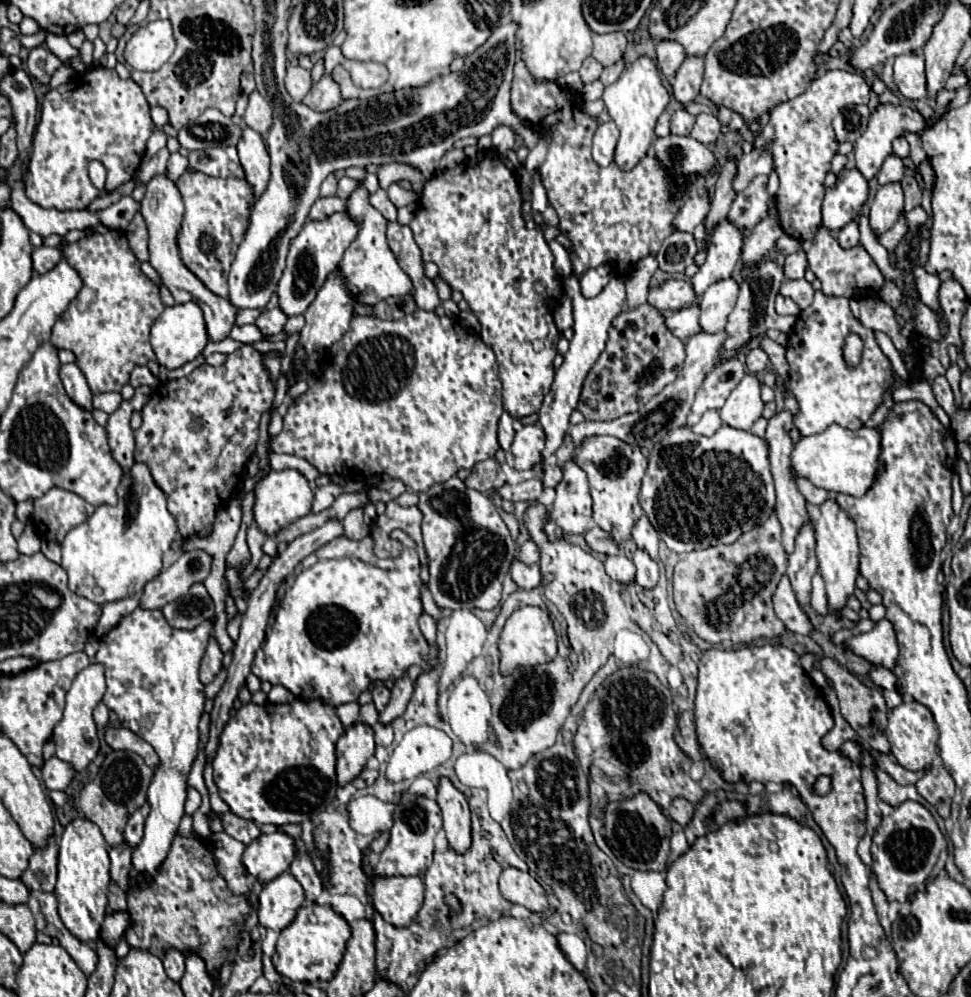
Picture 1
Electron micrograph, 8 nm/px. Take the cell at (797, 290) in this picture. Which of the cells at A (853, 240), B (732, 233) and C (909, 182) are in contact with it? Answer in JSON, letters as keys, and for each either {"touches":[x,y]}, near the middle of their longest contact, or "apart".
{"A":"apart","B":"apart","C":"apart"}

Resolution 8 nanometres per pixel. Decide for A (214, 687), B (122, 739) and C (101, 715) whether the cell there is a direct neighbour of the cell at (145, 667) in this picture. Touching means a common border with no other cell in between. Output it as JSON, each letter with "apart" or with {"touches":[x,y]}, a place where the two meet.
{"A":{"touches":[204,691]},"B":{"touches":[145,741]},"C":{"touches":[106,705]}}

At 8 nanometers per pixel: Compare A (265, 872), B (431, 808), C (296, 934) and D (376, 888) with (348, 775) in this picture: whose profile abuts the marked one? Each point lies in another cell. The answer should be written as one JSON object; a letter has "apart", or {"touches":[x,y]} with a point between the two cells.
{"A":"apart","B":"apart","C":"apart","D":"apart"}

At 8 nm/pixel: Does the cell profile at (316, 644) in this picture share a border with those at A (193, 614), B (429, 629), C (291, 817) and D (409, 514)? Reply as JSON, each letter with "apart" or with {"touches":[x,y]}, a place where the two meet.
{"A":"apart","B":{"touches":[421,631]},"C":{"touches":[319,699]},"D":{"touches":[411,539]}}

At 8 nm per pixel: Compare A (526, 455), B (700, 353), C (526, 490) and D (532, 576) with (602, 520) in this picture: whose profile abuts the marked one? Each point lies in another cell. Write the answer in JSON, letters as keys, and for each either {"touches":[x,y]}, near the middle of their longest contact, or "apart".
{"A":"apart","B":{"touches":[610,435]},"C":"apart","D":"apart"}

